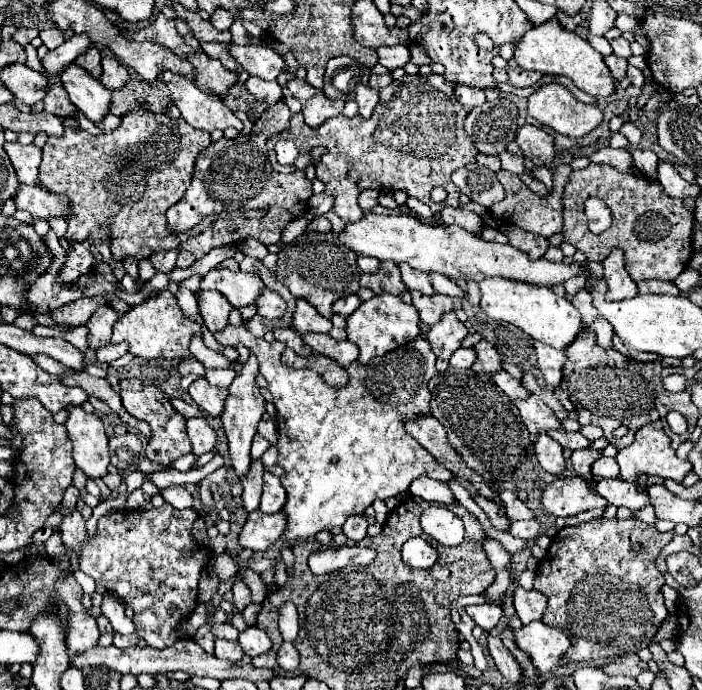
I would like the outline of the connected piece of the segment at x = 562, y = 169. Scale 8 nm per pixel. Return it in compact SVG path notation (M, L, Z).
M568 164L557 167L555 175L553 175L552 192L548 192L546 196L538 196L532 190L528 190L528 187L517 175L510 174L508 170L500 170L496 176L506 190L506 198L490 208L494 218L498 218L500 222L506 222L506 224L514 224L518 228L524 228L526 232L540 234L544 238L550 238L550 236L562 232L562 202L560 202L560 196L562 196L562 188L564 188L564 182L568 180L570 172L572 172L572 168Z

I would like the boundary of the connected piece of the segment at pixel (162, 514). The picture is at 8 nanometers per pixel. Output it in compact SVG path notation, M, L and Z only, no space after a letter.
M168 502L154 510L118 510L98 520L94 538L80 552L80 570L134 610L136 632L152 648L174 646L182 614L188 618L196 608L200 574L212 558L210 548L192 538L196 518L194 508L176 510Z

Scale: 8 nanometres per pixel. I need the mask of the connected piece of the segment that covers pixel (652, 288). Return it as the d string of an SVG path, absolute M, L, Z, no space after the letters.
M642 280L642 282L638 282L638 294L670 294L670 296L678 296L680 290L674 286L674 282Z

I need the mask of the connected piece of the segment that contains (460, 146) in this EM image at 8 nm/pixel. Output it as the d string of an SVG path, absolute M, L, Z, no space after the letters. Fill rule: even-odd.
M404 74L400 80L394 80L390 86L380 90L380 102L368 120L364 120L360 116L346 118L340 114L336 118L330 118L328 122L324 122L318 128L310 128L304 124L302 114L294 114L290 120L290 126L282 134L272 136L267 141L268 160L276 172L292 174L296 170L294 166L282 166L276 160L274 146L279 140L292 140L300 154L310 152L314 146L328 148L328 154L324 154L316 162L316 176L326 184L326 194L334 194L336 202L334 202L332 212L336 216L340 216L346 224L358 222L362 218L360 206L358 206L358 194L366 188L376 188L380 192L404 190L408 196L418 198L420 202L428 204L432 208L432 212L436 214L436 212L442 212L444 206L452 206L452 208L460 206L458 198L461 196L461 191L450 180L450 176L454 170L458 170L470 162L476 162L476 156L478 156L478 148L472 144L472 140L464 132L466 114L468 114L468 110L454 96L454 84L448 82L444 76L428 74L424 78L416 78L416 74ZM400 86L432 86L432 90L440 90L440 94L444 94L444 98L448 98L448 102L452 102L452 142L448 142L448 146L444 146L444 150L436 150L436 154L408 154L408 150L396 150L396 146L384 146L384 142L380 142L380 138L376 138L376 130L380 130L380 114L384 114L384 110L388 110L388 102L392 102L392 94L396 94L396 90L400 90ZM436 186L442 186L448 192L448 198L442 204L436 204L430 200L430 192Z

